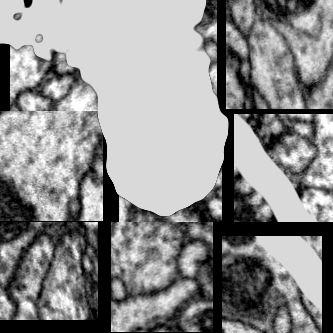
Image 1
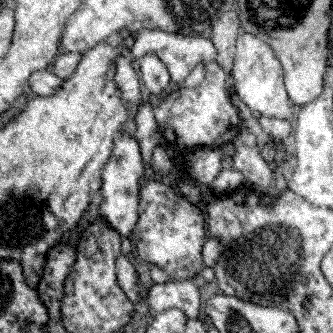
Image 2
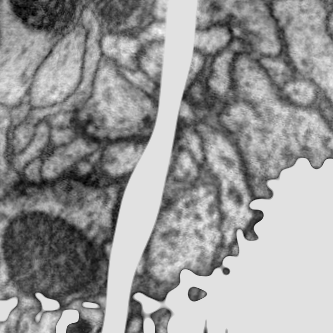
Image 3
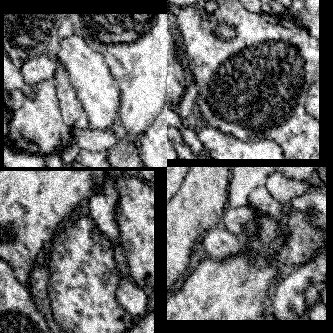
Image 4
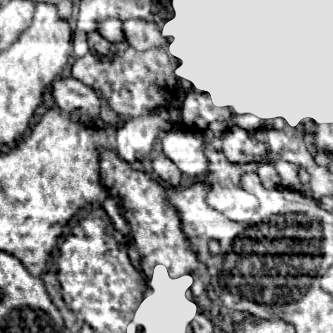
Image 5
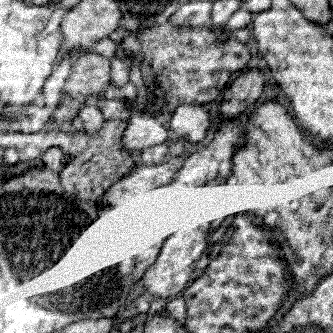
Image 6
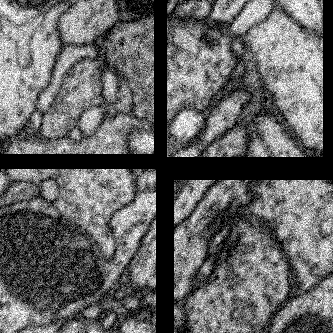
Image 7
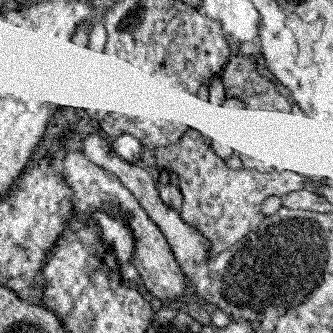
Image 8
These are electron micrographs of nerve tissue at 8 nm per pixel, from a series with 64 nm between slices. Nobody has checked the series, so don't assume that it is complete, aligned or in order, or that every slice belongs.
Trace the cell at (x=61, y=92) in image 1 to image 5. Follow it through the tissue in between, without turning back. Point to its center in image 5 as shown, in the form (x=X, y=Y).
(x=136, y=84)

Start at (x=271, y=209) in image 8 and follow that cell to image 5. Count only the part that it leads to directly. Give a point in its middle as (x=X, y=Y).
(x=269, y=176)

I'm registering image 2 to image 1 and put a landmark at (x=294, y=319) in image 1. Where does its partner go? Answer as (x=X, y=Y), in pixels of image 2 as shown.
(x=317, y=294)

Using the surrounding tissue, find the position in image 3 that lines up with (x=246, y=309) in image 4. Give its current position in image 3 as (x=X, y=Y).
(x=268, y=162)

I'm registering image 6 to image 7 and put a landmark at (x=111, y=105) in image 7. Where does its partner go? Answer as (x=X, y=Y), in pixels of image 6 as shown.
(x=117, y=101)

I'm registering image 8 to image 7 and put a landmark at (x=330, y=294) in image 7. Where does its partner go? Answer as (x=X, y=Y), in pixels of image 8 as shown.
(x=1, y=301)

